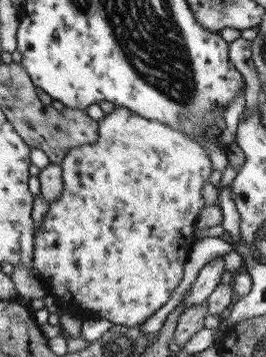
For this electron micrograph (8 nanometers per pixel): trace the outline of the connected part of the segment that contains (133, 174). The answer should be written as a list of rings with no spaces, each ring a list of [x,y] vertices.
[[[116,106],[112,113],[106,114],[103,119],[100,119],[98,138],[93,143],[72,147],[65,154],[60,165],[63,176],[61,195],[49,204],[50,210],[48,210],[46,218],[42,220],[40,228],[35,227],[33,238],[32,264],[39,272],[47,294],[56,298],[57,304],[63,308],[64,313],[81,316],[78,312],[86,312],[83,317],[98,316],[106,318],[112,324],[126,326],[137,326],[146,322],[172,298],[176,287],[183,281],[184,265],[189,259],[191,247],[196,240],[194,231],[197,219],[206,205],[202,189],[209,182],[208,178],[213,171],[209,154],[188,134],[174,130],[157,120],[148,120],[143,116],[138,116],[133,110],[128,110],[123,106]]]

